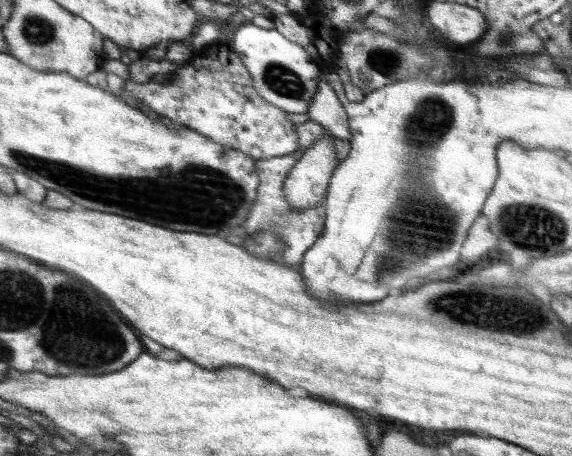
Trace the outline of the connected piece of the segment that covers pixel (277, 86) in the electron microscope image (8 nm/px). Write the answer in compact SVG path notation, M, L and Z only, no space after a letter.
M249 20L234 32L234 47L237 47L241 64L252 78L252 86L261 97L289 113L307 113L321 87L318 82L318 66L305 47L290 41L276 29L264 30Z

